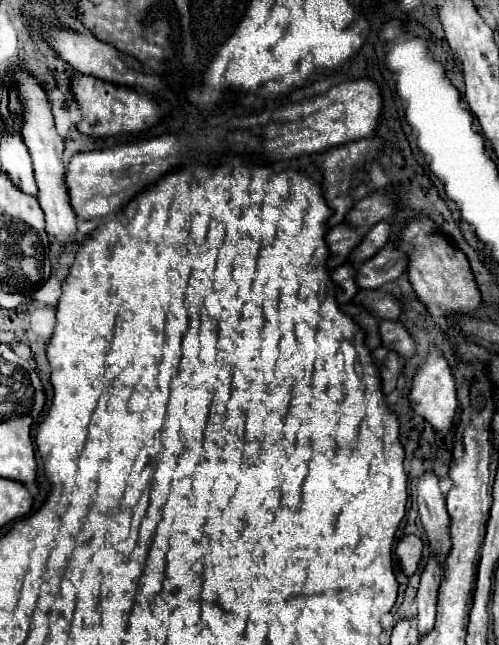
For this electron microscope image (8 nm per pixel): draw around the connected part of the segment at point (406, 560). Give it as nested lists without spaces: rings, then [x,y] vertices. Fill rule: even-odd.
[[[407,535],[397,543],[395,555],[397,555],[399,565],[407,577],[411,577],[417,571],[417,565],[421,559],[421,549],[423,549],[423,543],[417,535]]]

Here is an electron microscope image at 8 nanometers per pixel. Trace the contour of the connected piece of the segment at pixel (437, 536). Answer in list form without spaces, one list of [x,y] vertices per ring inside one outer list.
[[[423,473],[417,481],[417,505],[421,523],[427,531],[431,551],[445,559],[445,555],[451,549],[447,525],[449,525],[449,513],[445,509],[445,499],[439,489],[439,479],[433,473]]]

